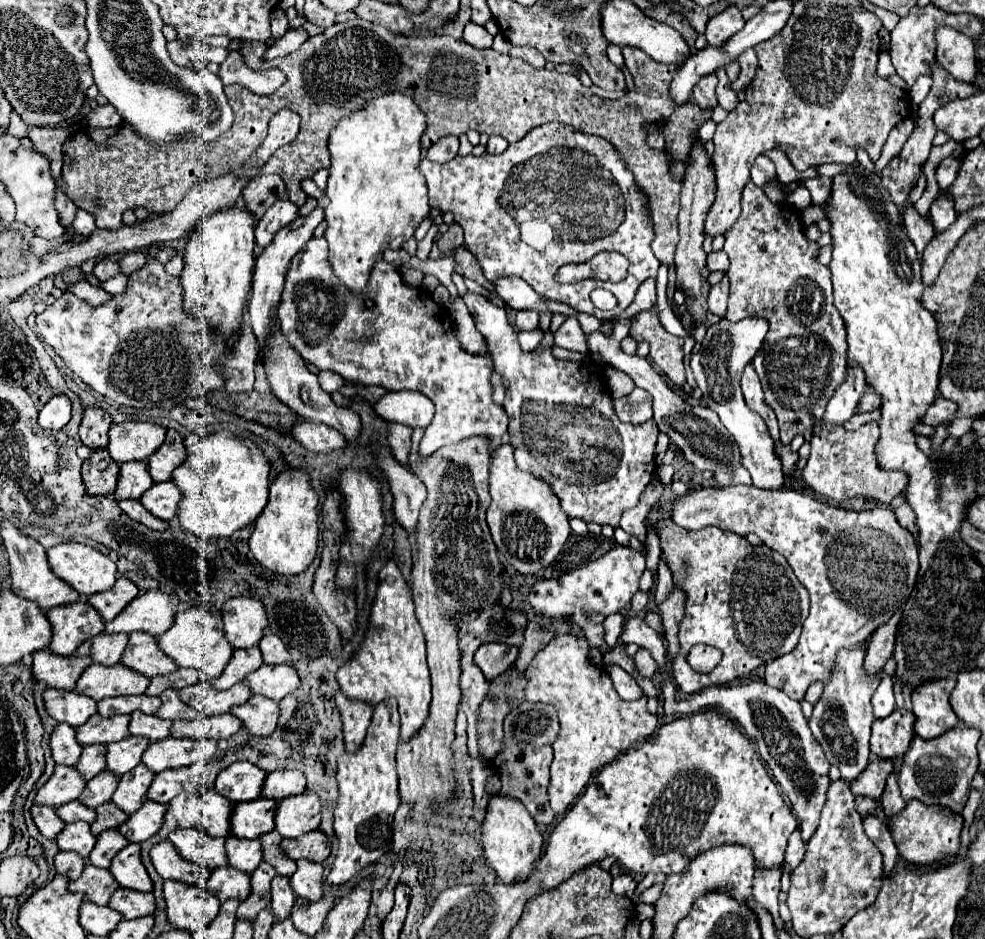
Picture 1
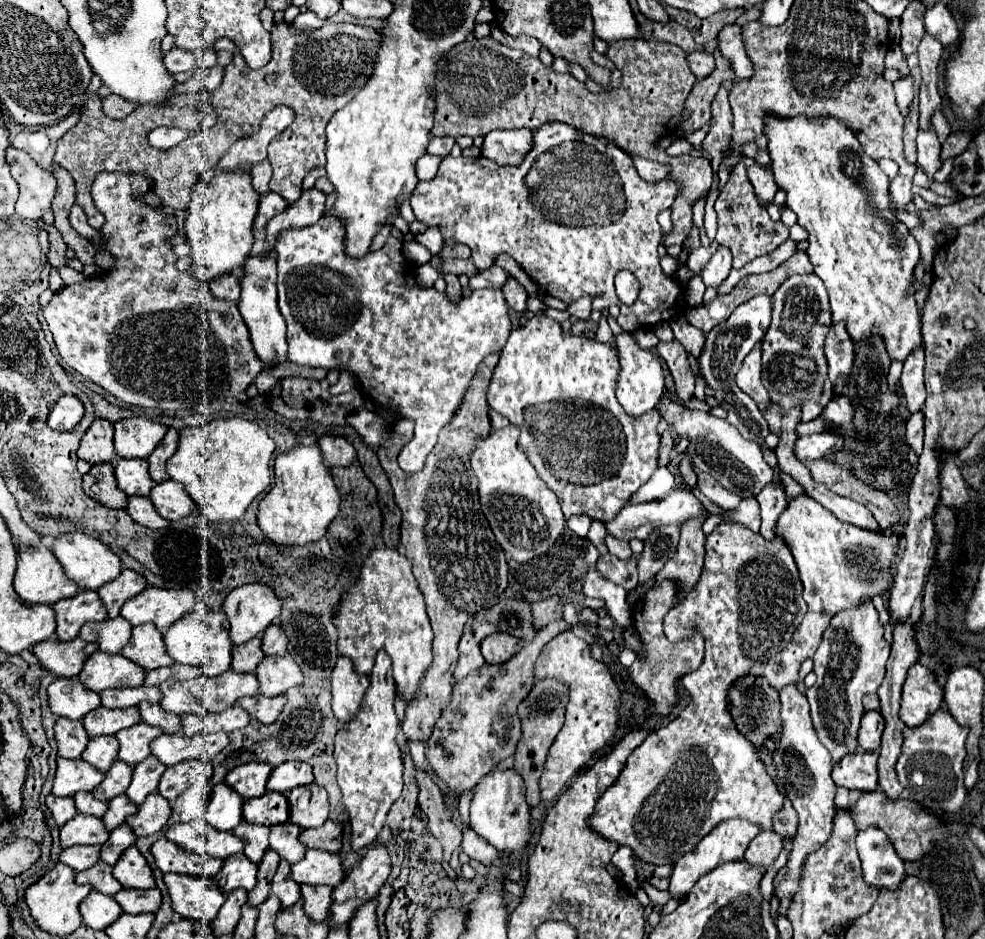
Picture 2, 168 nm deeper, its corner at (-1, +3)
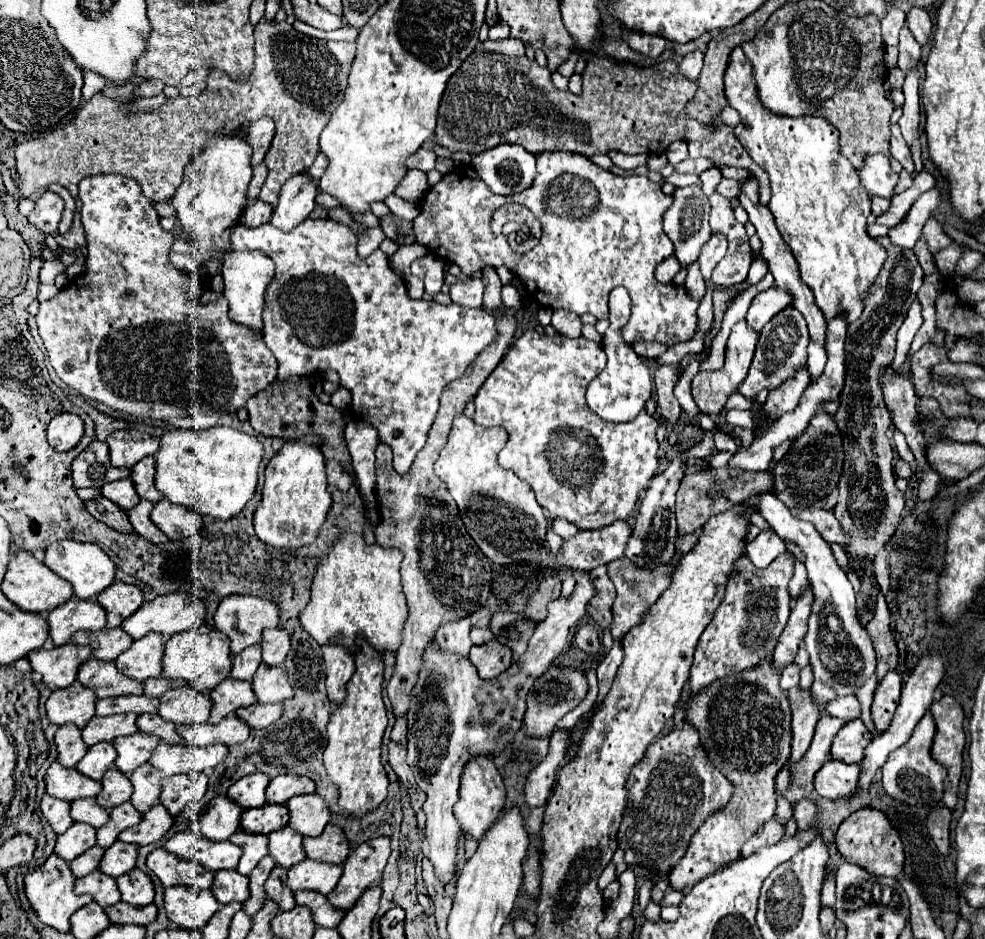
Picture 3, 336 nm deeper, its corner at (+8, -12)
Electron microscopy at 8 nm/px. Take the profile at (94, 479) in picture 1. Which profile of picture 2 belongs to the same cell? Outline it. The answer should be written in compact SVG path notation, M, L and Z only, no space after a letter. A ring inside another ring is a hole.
M111 463L93 465L89 473L83 475L83 491L111 509L123 509L127 505L127 495L117 487Z

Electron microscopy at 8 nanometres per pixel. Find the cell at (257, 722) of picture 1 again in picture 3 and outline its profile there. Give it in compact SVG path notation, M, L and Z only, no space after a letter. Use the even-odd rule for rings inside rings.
M252 704L248 708L236 710L236 714L250 726L250 728L266 728L282 716L282 704Z

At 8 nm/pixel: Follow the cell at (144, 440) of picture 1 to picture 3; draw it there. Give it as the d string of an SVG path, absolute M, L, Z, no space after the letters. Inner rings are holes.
M116 430L106 440L110 448L110 460L116 468L132 468L144 456L158 450L158 438L138 432L138 430Z

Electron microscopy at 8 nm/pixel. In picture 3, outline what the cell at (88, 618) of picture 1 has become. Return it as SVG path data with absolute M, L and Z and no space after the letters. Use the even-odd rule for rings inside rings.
M72 598L50 612L48 626L54 646L62 646L78 630L102 630L106 626L106 610L98 602Z

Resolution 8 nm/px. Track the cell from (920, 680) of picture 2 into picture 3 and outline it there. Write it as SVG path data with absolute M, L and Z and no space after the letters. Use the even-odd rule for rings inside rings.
M888 672L874 690L874 702L870 706L872 722L878 732L884 732L890 726L890 718L896 712L902 692L902 678L898 672Z

